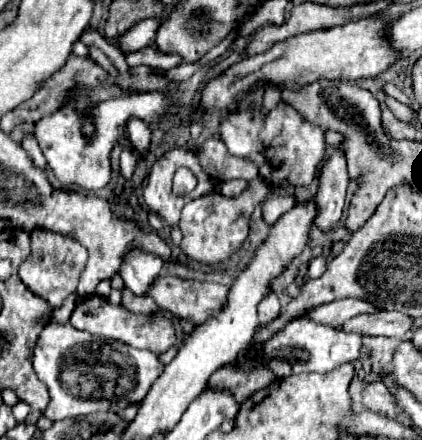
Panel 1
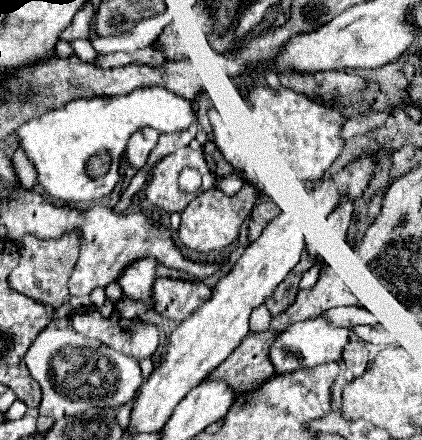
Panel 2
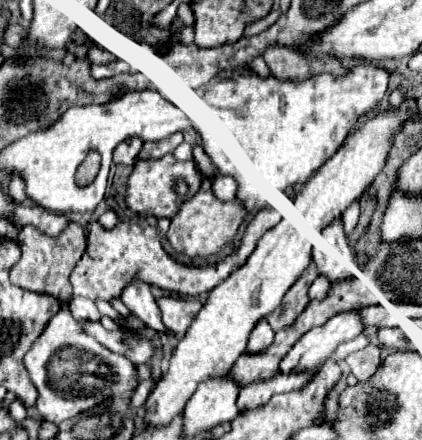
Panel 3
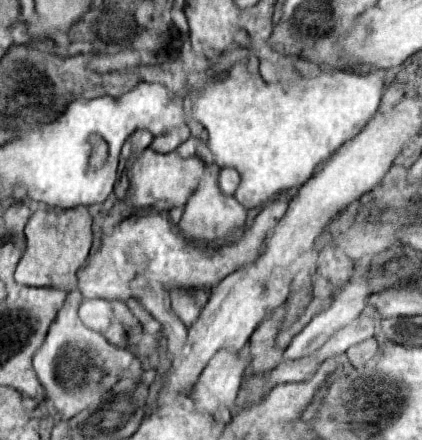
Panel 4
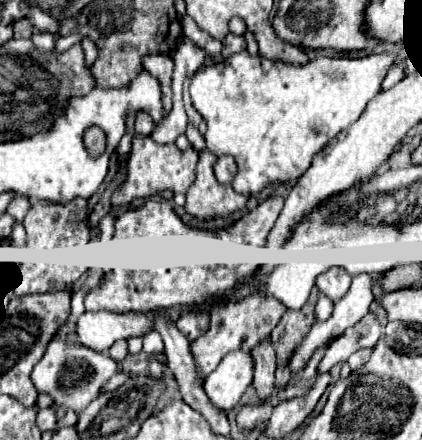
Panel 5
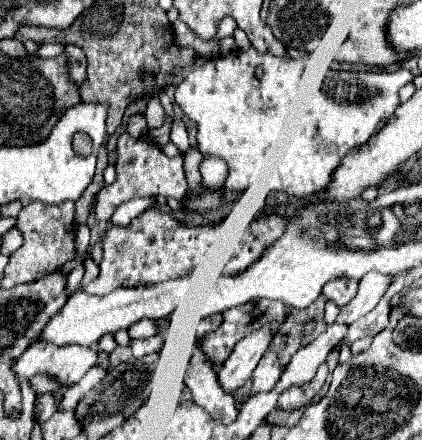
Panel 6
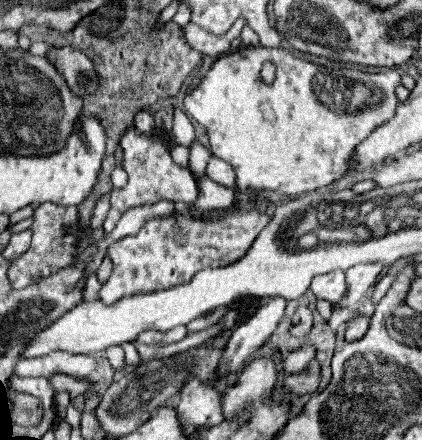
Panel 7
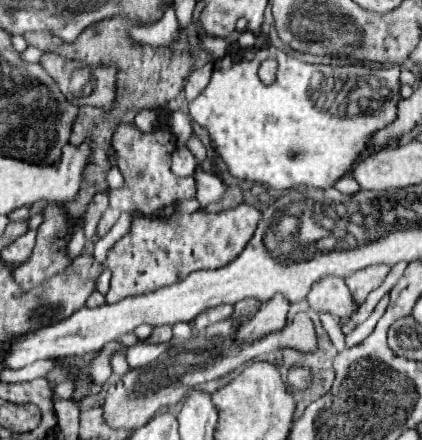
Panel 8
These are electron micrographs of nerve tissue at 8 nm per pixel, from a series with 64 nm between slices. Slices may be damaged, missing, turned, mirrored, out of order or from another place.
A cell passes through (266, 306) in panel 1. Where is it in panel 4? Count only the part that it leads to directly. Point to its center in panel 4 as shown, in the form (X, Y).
(265, 338)

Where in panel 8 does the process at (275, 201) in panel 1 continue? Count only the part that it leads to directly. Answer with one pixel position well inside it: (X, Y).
(157, 252)

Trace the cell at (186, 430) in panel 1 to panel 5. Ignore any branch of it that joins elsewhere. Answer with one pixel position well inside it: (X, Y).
(224, 388)

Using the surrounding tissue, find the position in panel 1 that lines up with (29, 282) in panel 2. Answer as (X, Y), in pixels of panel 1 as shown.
(35, 274)

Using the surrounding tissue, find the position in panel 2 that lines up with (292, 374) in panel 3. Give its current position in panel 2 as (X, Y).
(286, 364)

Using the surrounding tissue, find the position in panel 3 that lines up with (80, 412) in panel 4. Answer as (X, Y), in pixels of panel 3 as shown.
(74, 415)

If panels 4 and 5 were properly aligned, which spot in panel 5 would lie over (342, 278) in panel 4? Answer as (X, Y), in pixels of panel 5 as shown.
(343, 285)

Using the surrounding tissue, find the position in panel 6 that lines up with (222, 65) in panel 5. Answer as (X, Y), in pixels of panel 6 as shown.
(213, 69)

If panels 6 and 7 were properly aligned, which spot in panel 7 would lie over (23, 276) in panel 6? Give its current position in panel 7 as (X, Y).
(26, 278)

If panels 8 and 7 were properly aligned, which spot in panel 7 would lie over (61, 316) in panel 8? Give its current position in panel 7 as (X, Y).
(58, 314)

